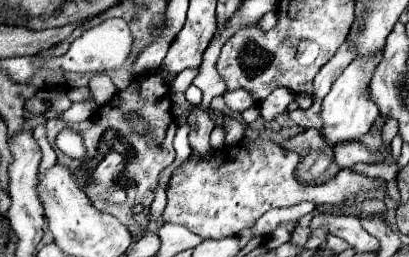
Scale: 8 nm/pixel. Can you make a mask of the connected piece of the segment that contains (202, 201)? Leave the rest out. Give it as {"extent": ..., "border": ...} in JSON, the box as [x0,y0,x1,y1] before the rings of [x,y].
{"extent":[162,140,382,238],"border":[[[256,140],[250,142],[246,148],[244,144],[236,144],[236,148],[216,150],[212,160],[204,164],[188,164],[180,176],[170,178],[168,182],[168,204],[162,214],[164,222],[180,224],[192,230],[202,238],[224,238],[236,236],[244,228],[252,228],[256,220],[272,210],[272,208],[286,208],[298,202],[310,200],[314,204],[340,204],[348,196],[378,188],[382,180],[374,180],[352,170],[340,170],[332,180],[320,185],[300,184],[294,178],[298,156],[280,148],[270,140]]]}

